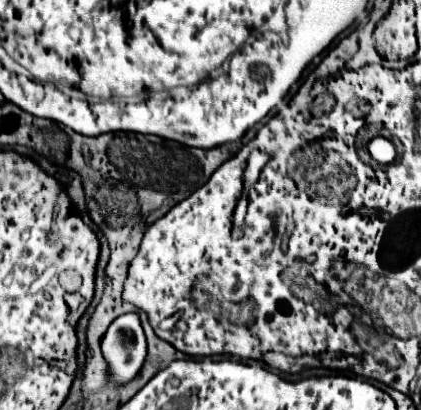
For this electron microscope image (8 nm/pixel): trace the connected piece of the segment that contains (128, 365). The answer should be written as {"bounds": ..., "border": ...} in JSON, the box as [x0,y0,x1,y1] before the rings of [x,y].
{"bounds":[101,313,147,383],"border":[[[125,313],[117,317],[109,325],[101,341],[101,351],[105,361],[109,363],[111,381],[113,383],[131,381],[139,373],[147,353],[147,341],[139,315]]]}

